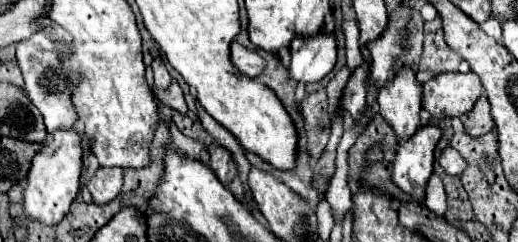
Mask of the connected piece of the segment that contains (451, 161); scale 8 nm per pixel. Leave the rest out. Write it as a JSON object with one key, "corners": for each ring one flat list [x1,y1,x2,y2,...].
{"corners":[[447,147,443,153,441,153,441,159,439,159,441,167,445,169,445,173,449,175,461,175,465,169,467,169,467,161,459,155,459,151,455,151,453,147]]}

